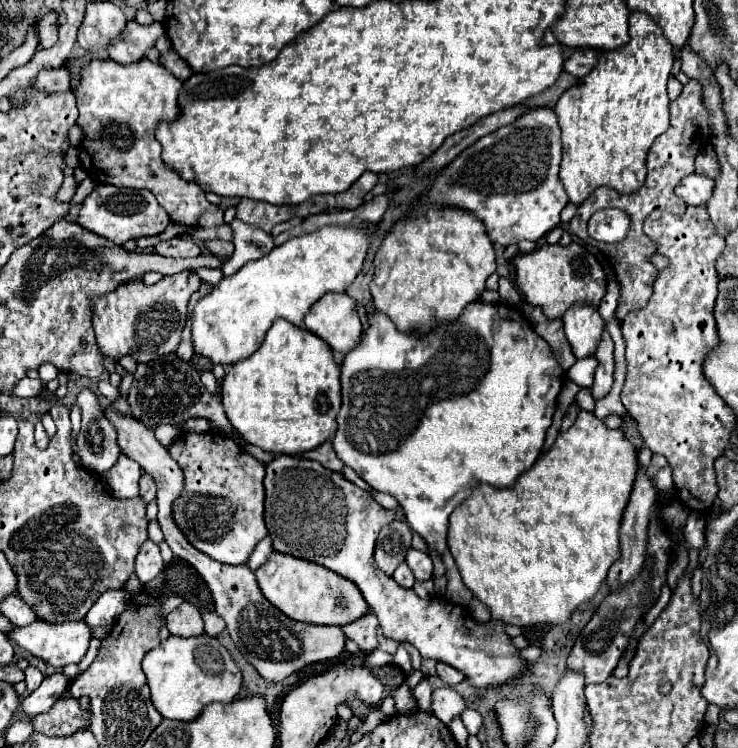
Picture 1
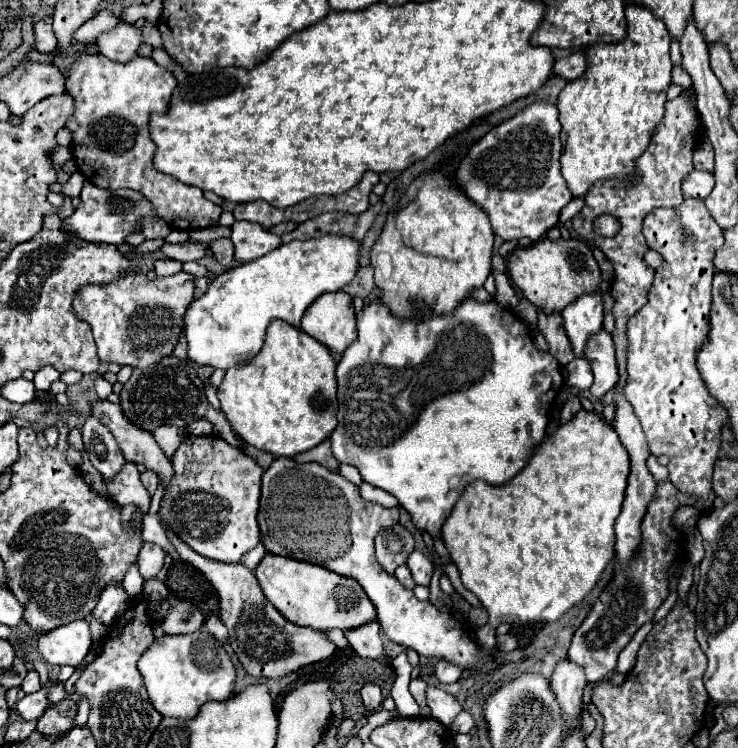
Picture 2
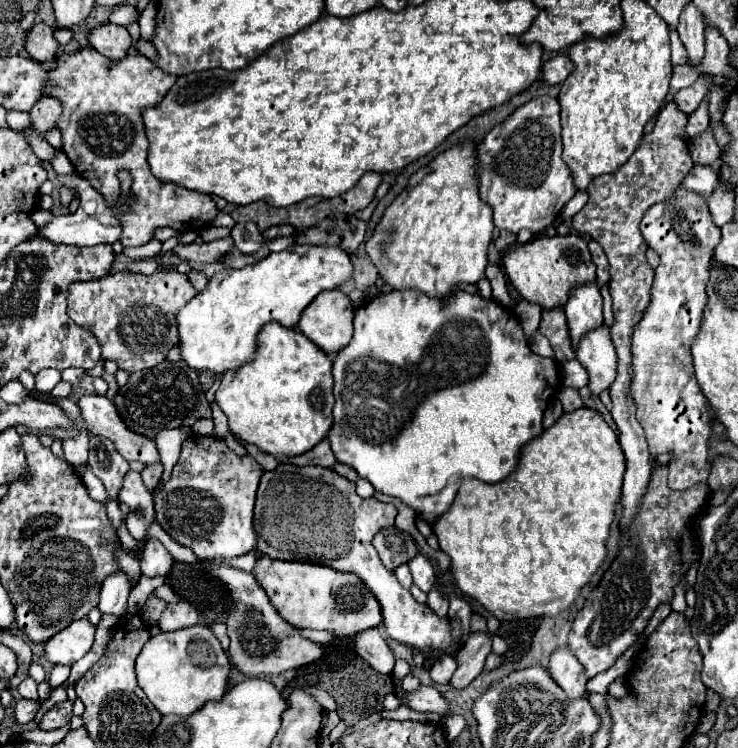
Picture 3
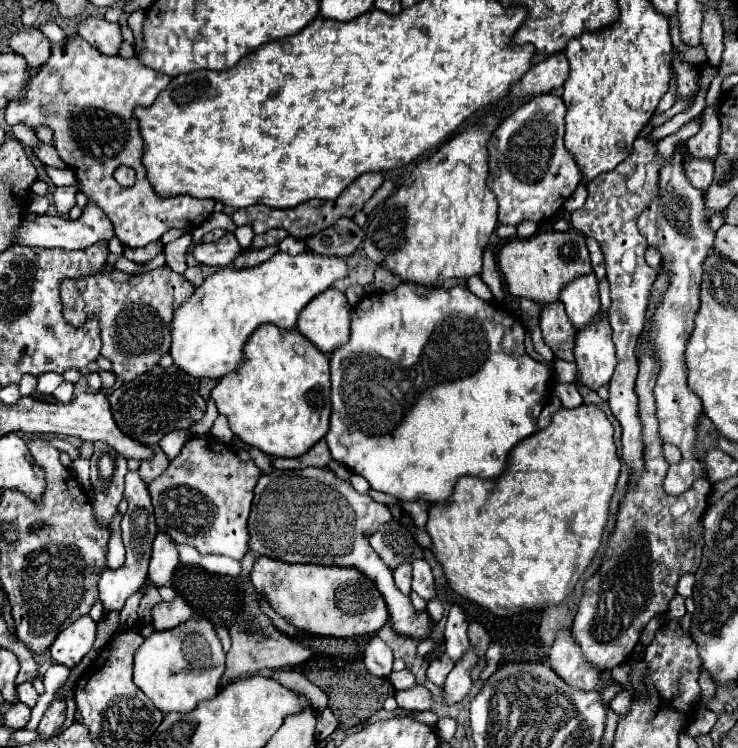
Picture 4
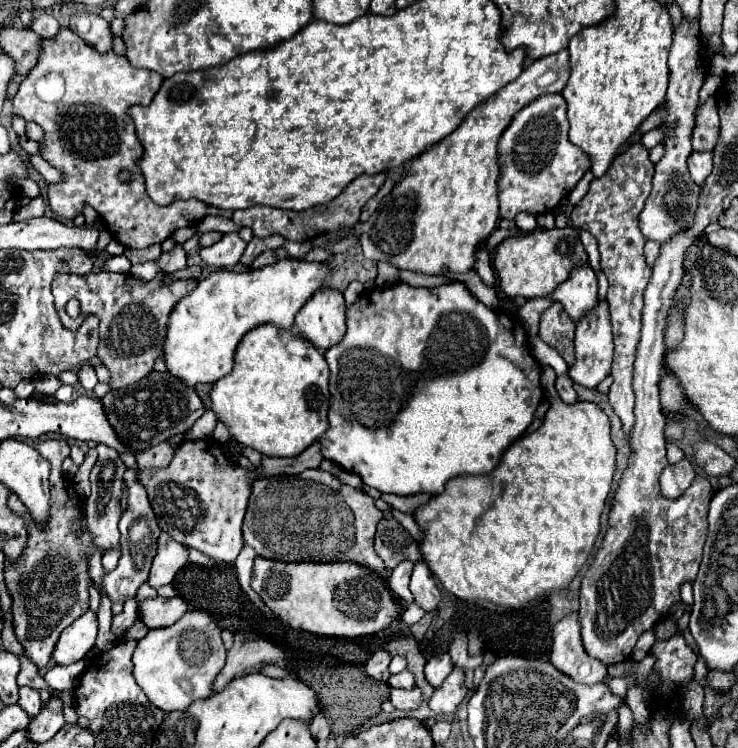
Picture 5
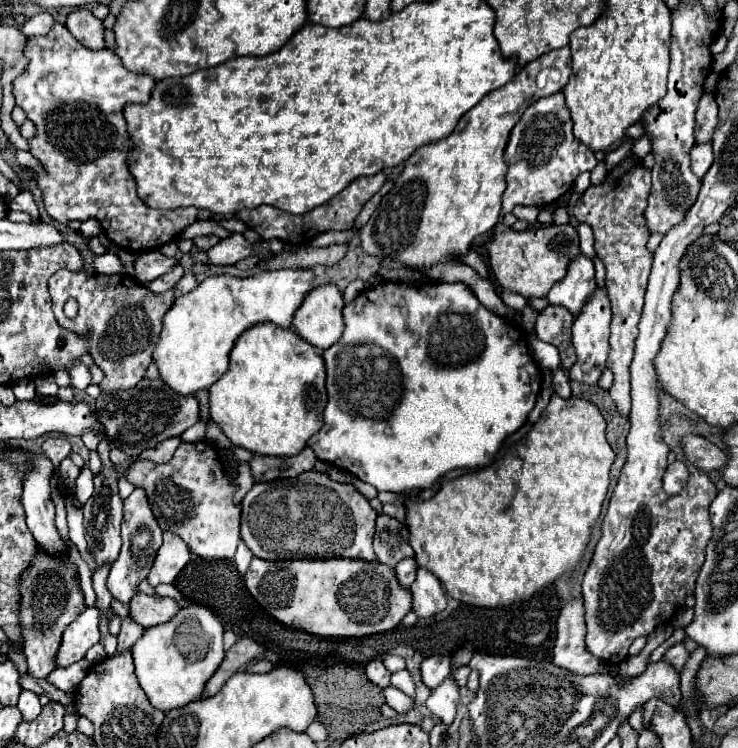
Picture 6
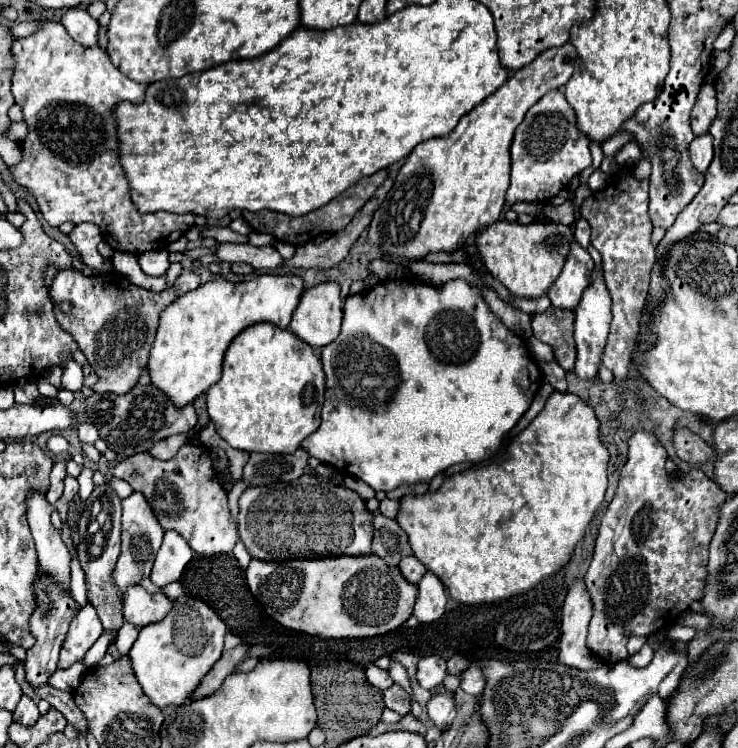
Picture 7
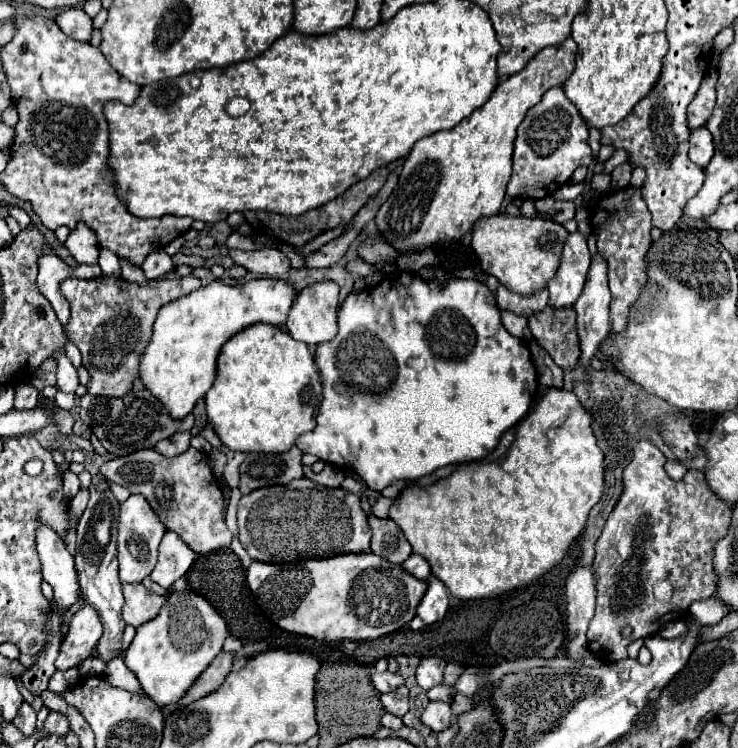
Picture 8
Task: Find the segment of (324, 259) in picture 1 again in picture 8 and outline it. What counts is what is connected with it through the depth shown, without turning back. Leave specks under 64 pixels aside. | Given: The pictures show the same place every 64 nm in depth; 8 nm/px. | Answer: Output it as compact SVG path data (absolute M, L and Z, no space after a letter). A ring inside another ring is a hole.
M216 280L198 292L162 306L154 322L152 338L142 352L138 378L144 388L164 404L174 420L184 420L210 390L222 344L258 322L284 326L294 298L296 292L292 284L282 280L250 280L240 286L228 286Z

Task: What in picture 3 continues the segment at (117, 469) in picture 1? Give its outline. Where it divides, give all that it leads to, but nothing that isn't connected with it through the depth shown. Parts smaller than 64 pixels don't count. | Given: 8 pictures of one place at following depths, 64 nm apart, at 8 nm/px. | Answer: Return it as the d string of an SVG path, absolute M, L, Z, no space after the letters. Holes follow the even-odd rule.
M130 470L124 476L124 486L118 494L118 500L130 506L130 514L126 516L128 532L136 542L144 542L148 536L148 526L154 522L154 502L138 472Z

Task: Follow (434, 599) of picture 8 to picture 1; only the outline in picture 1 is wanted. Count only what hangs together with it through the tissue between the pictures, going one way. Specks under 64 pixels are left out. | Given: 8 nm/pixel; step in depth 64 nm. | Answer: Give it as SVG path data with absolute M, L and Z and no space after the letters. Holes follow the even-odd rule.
M410 548L408 550L408 556L406 556L406 564L414 572L416 580L424 582L424 580L430 580L432 578L432 560L430 560L430 556L426 552L420 552L416 548Z

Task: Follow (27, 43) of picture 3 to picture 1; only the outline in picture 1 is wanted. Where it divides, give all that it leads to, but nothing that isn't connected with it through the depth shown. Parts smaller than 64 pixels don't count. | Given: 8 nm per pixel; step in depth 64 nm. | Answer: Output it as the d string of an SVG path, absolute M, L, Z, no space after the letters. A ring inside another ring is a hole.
M56 12L42 14L38 20L38 36L42 48L52 48L58 40L58 26L56 26Z

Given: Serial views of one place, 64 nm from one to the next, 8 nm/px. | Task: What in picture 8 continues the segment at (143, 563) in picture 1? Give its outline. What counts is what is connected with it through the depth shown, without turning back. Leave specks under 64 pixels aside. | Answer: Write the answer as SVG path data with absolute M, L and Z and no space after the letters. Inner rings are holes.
M166 532L160 542L158 564L152 572L152 580L162 588L170 588L180 576L188 572L194 560L196 554L174 532Z

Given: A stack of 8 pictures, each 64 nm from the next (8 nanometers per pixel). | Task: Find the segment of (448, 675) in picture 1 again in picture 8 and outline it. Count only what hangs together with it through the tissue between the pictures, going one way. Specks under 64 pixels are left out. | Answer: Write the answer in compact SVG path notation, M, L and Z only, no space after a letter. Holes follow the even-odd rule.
M422 658L420 666L416 668L416 682L420 688L430 690L432 686L442 682L446 662L442 658Z

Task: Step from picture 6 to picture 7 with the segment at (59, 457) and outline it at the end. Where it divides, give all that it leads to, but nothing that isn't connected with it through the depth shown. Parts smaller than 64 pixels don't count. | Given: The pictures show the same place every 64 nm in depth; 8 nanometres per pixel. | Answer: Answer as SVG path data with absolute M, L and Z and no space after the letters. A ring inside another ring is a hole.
M50 436L50 440L48 440L48 450L54 454L54 456L58 456L58 454L64 454L66 450L68 450L68 442L62 438L62 436Z

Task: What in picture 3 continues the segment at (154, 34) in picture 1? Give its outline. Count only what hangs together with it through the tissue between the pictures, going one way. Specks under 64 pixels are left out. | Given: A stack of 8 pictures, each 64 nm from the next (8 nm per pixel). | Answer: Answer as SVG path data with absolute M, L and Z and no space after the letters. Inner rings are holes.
M110 22L86 30L86 36L88 36L88 42L92 48L96 48L100 54L104 54L112 60L124 58L126 50L132 44L128 30L124 26L116 26Z

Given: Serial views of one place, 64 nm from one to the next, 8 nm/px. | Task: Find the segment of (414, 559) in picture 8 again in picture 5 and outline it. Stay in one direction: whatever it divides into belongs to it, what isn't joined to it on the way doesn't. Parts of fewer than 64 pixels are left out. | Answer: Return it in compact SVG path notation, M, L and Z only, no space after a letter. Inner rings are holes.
M410 560L400 562L400 564L394 568L392 576L390 576L390 586L392 586L392 590L394 590L394 592L398 594L398 598L402 598L406 604L412 602L412 592L410 592L410 588L408 588L410 576L412 576L412 566L414 566L414 562L410 562Z

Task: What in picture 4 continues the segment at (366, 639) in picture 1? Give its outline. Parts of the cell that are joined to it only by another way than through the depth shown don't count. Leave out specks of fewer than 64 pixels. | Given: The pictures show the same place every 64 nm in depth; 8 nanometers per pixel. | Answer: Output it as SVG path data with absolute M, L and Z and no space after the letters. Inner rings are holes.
M374 636L366 644L366 652L364 652L366 670L378 678L388 678L388 674L392 672L392 662L394 662L392 650L378 636Z

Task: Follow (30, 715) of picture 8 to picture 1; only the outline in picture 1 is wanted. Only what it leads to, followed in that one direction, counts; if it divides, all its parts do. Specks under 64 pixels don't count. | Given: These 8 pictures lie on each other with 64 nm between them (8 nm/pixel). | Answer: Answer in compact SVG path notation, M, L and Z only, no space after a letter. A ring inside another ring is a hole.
M28 666L26 670L26 688L28 688L28 692L34 692L40 684L42 684L42 680L44 680L44 676L42 676L42 672L38 670L38 668L34 668L34 666Z

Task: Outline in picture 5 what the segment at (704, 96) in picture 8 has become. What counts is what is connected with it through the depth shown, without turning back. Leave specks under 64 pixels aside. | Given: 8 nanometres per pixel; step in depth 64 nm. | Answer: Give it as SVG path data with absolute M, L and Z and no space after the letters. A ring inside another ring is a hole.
M710 96L696 112L696 128L692 136L694 150L714 150L720 132L716 100Z

